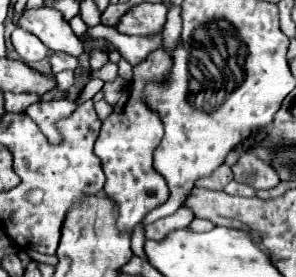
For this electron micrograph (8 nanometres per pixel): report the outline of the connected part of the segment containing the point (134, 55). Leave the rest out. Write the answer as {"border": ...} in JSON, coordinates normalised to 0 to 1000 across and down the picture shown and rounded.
{"border":[[[351,87],[301,97],[291,130],[304,137],[338,130],[338,137],[365,144],[412,195],[412,209],[426,209],[446,238],[466,231],[466,224],[480,224],[514,181],[527,181],[534,166],[547,166],[547,123],[500,130],[500,137],[473,137],[473,130],[432,137],[432,130],[405,123],[392,101],[372,101],[372,94],[351,94]]]}

